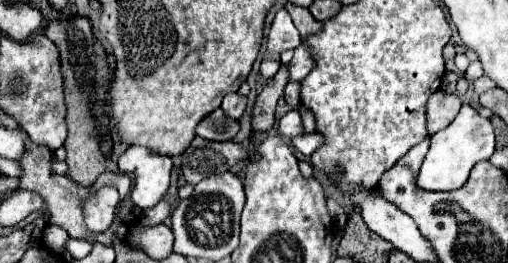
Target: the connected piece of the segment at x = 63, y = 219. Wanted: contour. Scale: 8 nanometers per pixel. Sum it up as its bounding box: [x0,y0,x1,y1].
[18,139,118,245]

